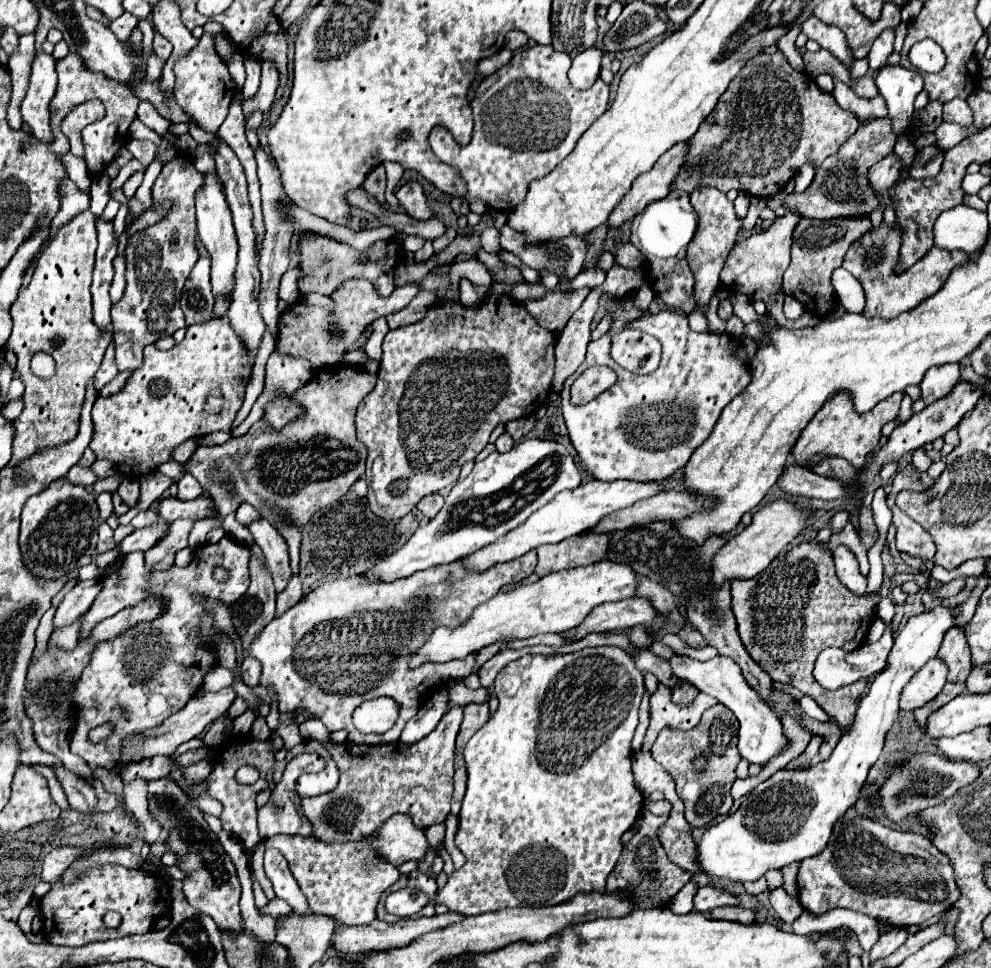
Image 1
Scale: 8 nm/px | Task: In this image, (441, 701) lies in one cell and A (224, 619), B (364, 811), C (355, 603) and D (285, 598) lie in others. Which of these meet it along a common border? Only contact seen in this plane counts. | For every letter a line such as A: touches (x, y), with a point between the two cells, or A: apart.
A: apart
B: touches (426, 734)
C: touches (409, 720)
D: apart

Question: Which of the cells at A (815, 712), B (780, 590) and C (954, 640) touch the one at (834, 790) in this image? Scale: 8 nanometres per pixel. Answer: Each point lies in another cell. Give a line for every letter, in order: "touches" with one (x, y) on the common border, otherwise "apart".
A: apart
B: touches (857, 708)
C: touches (941, 640)

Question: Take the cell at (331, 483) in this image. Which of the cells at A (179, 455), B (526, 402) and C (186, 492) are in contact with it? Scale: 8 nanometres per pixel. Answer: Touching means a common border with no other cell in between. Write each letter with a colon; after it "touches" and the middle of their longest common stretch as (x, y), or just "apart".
A: touches (191, 454)
B: touches (356, 428)
C: touches (197, 480)

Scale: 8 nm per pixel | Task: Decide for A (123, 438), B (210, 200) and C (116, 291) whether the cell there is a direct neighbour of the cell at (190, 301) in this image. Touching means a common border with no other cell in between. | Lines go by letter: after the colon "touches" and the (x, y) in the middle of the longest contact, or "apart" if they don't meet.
A: touches (200, 323)
B: touches (210, 277)
C: apart

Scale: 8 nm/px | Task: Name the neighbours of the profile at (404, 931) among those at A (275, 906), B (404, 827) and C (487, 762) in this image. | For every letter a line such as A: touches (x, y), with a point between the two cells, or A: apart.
A: apart
B: apart
C: touches (456, 912)

